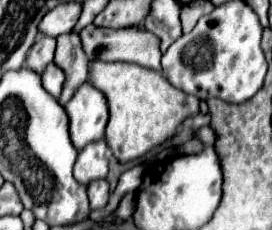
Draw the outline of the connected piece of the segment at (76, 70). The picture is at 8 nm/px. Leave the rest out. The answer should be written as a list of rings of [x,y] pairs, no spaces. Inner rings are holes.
[[[70,31],[70,33],[58,37],[54,63],[60,69],[64,69],[64,73],[66,73],[66,85],[64,85],[64,91],[60,95],[60,105],[66,105],[68,99],[72,97],[72,93],[78,89],[78,85],[82,85],[88,79],[90,61],[82,51],[80,33]]]

